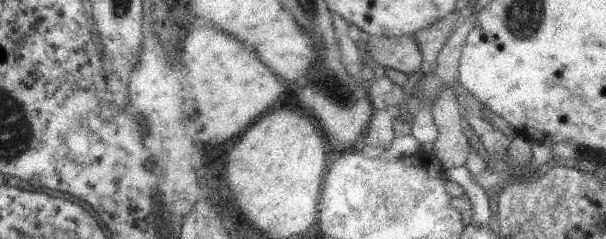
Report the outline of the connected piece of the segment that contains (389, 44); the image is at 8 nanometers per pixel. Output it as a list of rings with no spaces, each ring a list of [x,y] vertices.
[[[413,36],[371,37],[366,55],[384,69],[392,68],[408,75],[420,69],[423,61]]]

